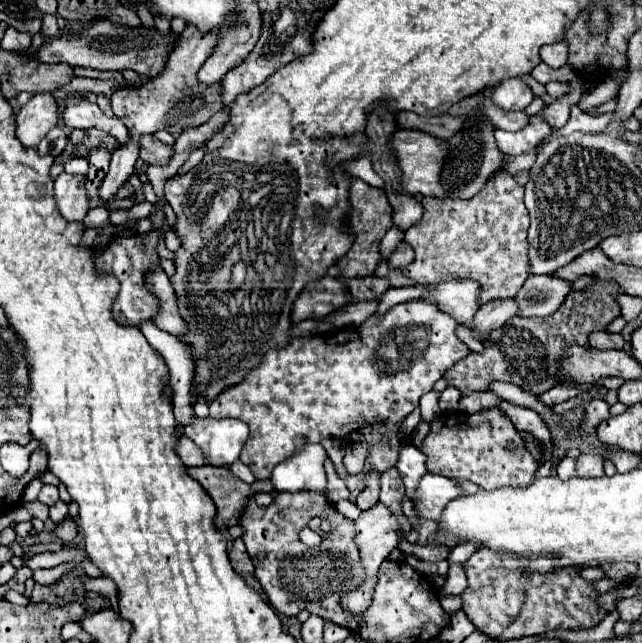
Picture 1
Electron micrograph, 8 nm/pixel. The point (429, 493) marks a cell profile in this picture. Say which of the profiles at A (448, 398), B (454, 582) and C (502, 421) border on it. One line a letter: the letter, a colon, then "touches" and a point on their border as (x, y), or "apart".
A: apart
B: apart
C: touches (441, 475)

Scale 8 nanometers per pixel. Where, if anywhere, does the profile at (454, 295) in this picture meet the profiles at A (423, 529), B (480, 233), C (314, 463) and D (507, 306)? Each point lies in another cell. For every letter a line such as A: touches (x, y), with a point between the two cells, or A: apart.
A: apart
B: touches (478, 291)
C: apart
D: touches (475, 315)

